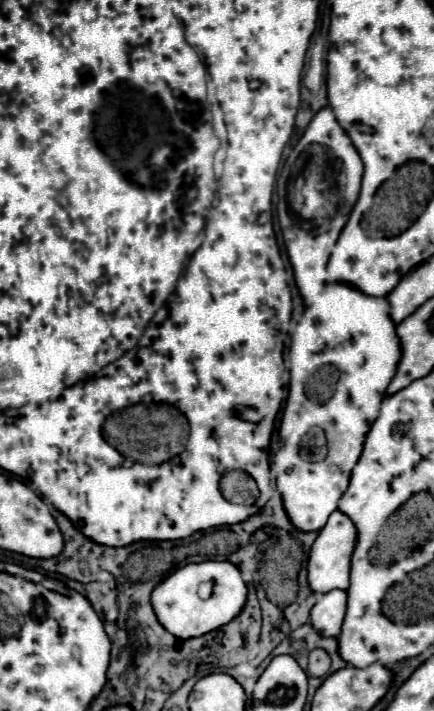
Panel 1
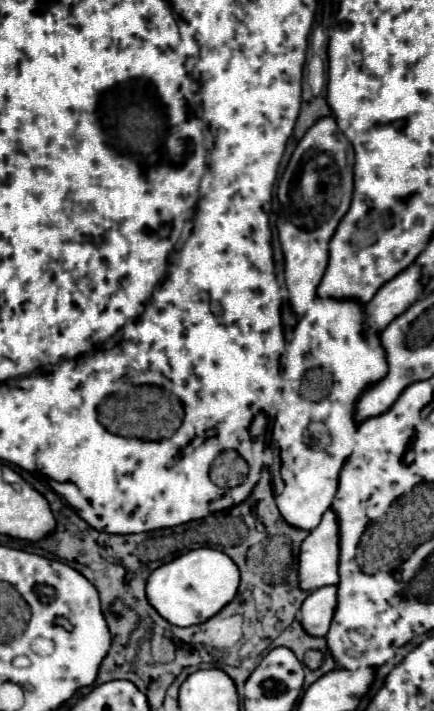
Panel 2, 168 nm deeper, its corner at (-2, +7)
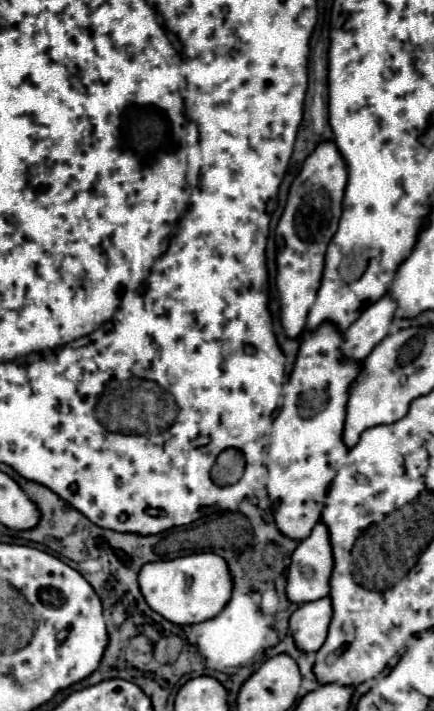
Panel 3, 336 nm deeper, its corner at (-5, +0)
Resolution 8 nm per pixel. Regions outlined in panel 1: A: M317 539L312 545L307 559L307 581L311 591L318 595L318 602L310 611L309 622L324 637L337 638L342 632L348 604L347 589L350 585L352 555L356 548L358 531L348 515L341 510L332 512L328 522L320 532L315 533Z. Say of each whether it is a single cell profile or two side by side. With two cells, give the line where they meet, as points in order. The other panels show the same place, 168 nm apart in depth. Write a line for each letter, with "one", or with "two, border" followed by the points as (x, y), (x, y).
A: two, border (346, 590), (334, 588), (319, 596)

